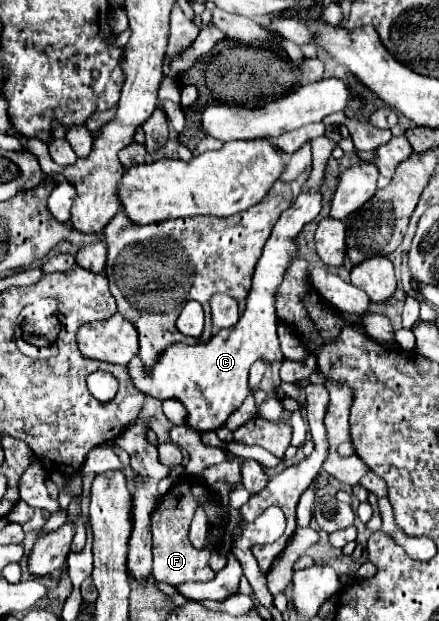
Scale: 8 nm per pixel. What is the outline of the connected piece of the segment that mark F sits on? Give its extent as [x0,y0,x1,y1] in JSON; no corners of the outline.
[152,476,220,586]

